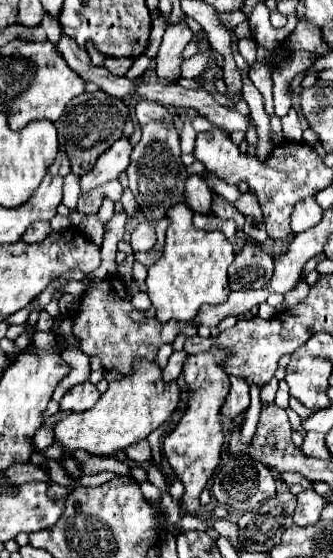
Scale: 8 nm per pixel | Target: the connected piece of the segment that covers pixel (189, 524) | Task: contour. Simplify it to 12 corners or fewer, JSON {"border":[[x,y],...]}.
{"border":[[191,515],[181,518],[181,528],[186,531],[203,531],[207,526]]}

